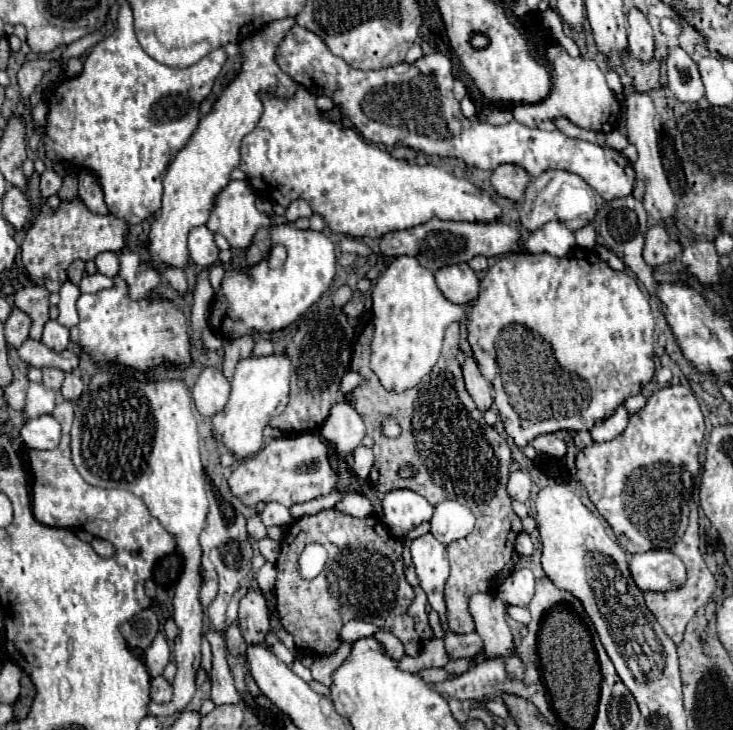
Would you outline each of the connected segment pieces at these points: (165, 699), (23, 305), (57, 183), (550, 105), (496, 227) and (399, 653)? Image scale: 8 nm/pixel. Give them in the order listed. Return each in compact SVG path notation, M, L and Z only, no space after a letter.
M155 677L151 679L151 699L155 703L169 703L173 697L171 685L165 681L165 677Z
M39 285L23 287L15 293L15 309L23 311L31 319L31 339L39 339L43 323L49 321L49 291L43 291Z
M47 169L43 175L41 175L41 185L39 185L39 189L41 189L41 197L43 199L49 199L51 195L57 195L59 193L59 189L61 189L61 177L57 175L57 171L55 169Z
M559 44L548 46L545 57L553 67L551 95L543 103L537 103L537 105L515 105L513 107L515 121L519 121L527 127L535 127L541 121L553 121L557 117L567 117L575 125L579 125L583 129L599 131L599 133L609 133L619 127L619 113L621 113L619 101L615 99L613 91L607 87L605 73L597 67L597 63L593 59L589 59L589 57L573 59Z
M429 219L427 223L421 223L411 229L385 233L381 237L379 249L387 257L399 257L399 255L415 257L429 271L437 271L445 265L465 263L475 255L493 257L507 251L517 251L517 241L519 241L519 231L505 223L469 223L469 221Z
M379 631L379 633L375 633L373 637L379 639L379 641L387 647L387 653L389 653L391 657L395 657L395 659L403 659L403 657L405 657L405 647L403 647L403 643L401 643L397 637L389 637L387 631Z

